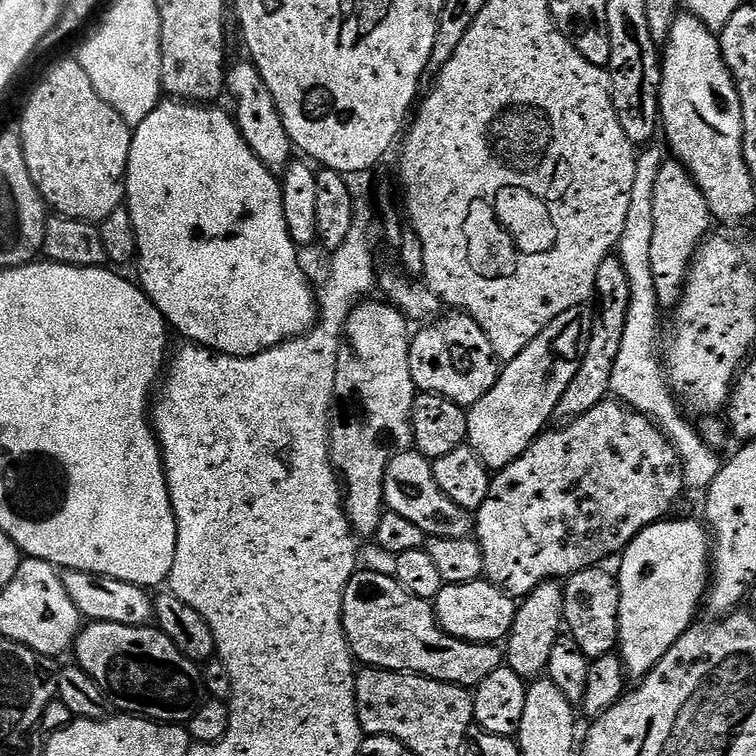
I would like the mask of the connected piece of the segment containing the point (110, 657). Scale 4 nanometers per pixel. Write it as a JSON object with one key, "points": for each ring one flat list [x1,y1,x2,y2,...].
{"points":[[88,622,81,627,76,635,74,653,75,663,98,686,108,698,113,709,129,716,142,716,145,720,155,720,157,724,187,725,190,718,200,708,205,695,202,668,197,661,186,658,182,650,166,633,156,626,122,626,118,622]]}

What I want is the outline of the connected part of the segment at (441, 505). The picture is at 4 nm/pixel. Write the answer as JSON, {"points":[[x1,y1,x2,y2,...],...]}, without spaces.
{"points":[[409,450,398,452,390,458,384,471,384,506,387,511,402,514,409,522,414,522,425,537,466,538,474,532,474,516,458,502,450,502,442,490,438,490,438,482,434,482,432,461,421,452]]}

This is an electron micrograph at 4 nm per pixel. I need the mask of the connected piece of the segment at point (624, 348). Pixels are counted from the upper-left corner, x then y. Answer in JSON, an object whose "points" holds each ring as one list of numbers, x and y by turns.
{"points":[[652,142,637,155,634,194,630,194,630,210,626,214,626,226,620,235,618,257,630,282,630,305,627,306,621,347,611,374,611,395,632,411,641,412,643,416,648,417,671,442,682,462,684,482,689,489,707,490,720,473,721,453,701,438,694,424,690,425,684,421,684,416,680,413,681,405,670,387,661,359,659,362,656,356,660,307,651,277,650,242,654,239,654,181,657,180,658,170,662,170,666,159,665,149,661,148,656,142]]}

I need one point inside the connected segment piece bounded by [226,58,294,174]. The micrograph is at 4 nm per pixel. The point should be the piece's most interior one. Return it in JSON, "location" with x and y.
{"location":[260,124]}

